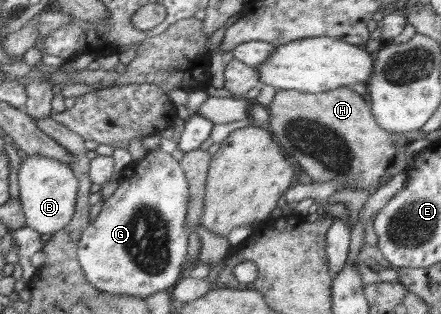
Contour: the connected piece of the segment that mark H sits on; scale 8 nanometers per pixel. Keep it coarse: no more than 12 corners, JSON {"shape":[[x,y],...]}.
{"shape":[[350,87],[277,90],[268,130],[313,182],[372,195],[408,168]]}

